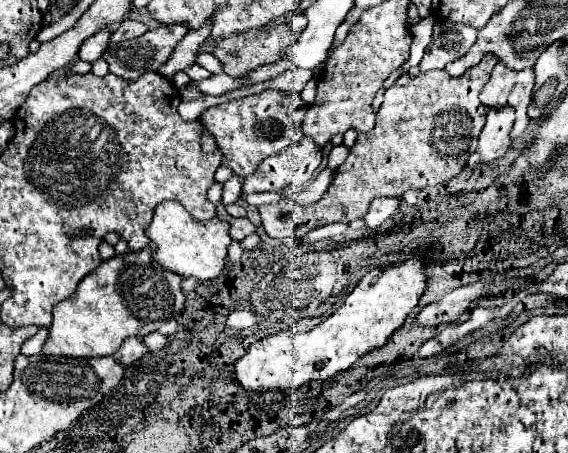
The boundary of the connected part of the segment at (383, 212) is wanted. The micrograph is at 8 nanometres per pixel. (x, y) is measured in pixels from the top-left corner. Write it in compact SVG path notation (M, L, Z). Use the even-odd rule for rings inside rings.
M374 198L372 206L368 208L364 222L368 228L378 228L380 224L384 224L386 218L390 218L398 208L398 200L396 198Z

